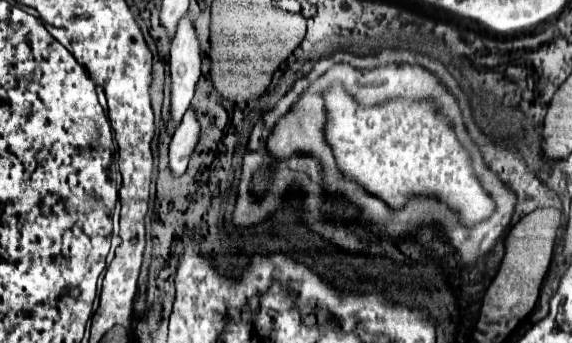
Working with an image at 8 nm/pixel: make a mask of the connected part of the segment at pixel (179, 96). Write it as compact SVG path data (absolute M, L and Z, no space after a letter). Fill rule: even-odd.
M187 16L181 18L179 30L171 42L169 52L169 68L171 68L171 122L179 126L179 120L187 112L195 84L201 76L201 56L199 42L195 30Z

